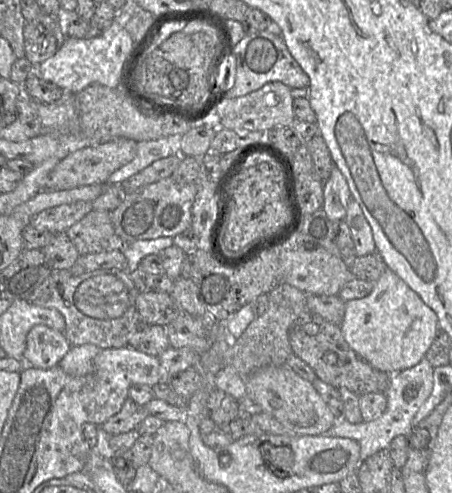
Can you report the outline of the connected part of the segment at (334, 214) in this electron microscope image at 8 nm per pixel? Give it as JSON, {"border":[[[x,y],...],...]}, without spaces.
{"border":[[[335,165],[323,185],[323,195],[322,209],[328,218],[332,221],[344,220],[352,194],[345,177]]]}

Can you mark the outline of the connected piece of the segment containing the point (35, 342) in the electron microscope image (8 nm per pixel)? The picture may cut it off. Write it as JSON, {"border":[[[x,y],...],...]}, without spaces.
{"border":[[[35,325],[26,336],[22,360],[36,368],[52,368],[59,364],[70,347],[63,332],[45,325]]]}

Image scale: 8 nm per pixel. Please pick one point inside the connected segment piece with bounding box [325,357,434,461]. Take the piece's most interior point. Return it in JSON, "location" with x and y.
{"location":[376,435]}

